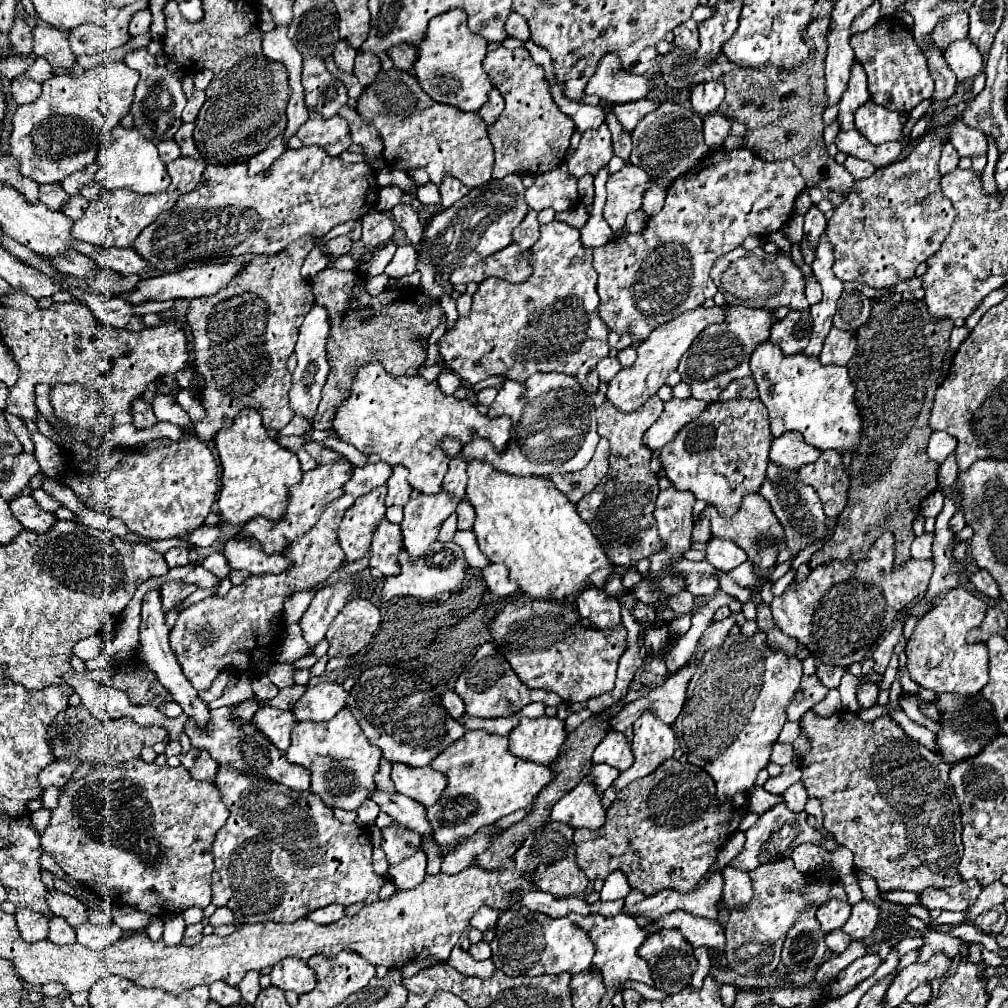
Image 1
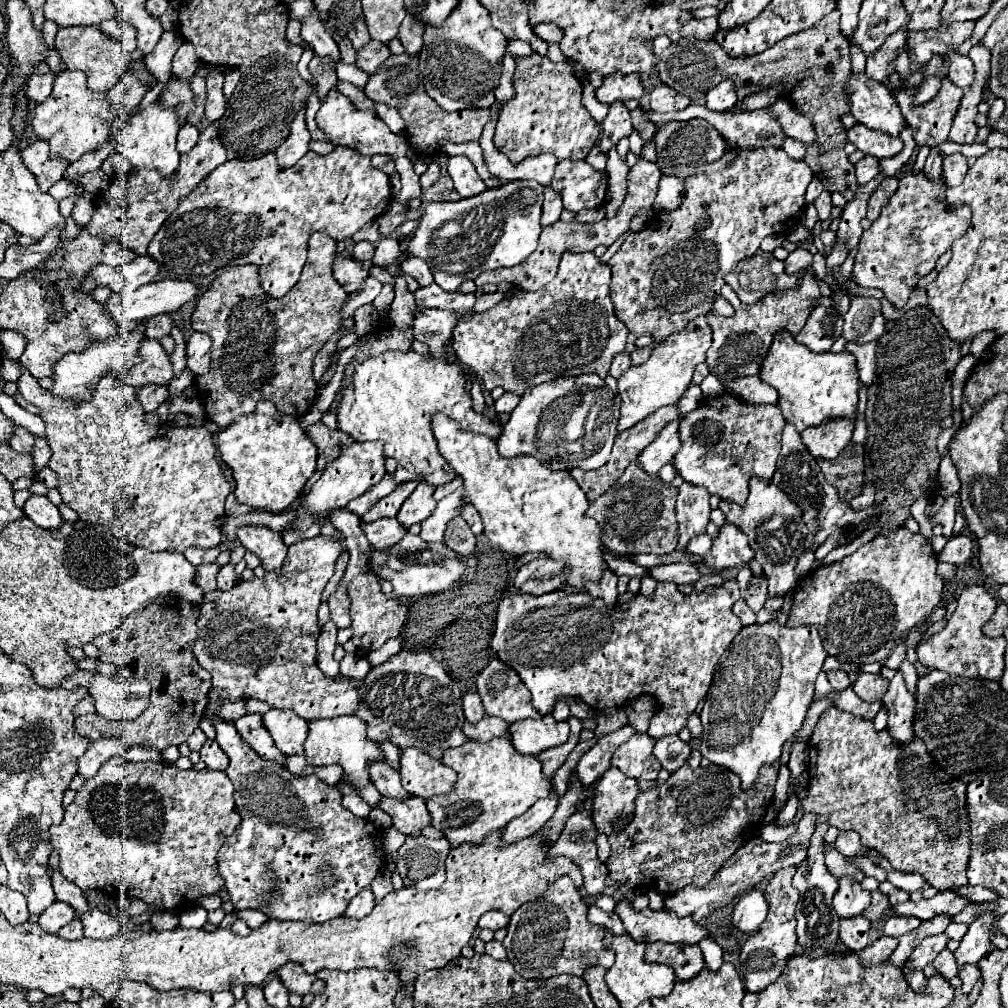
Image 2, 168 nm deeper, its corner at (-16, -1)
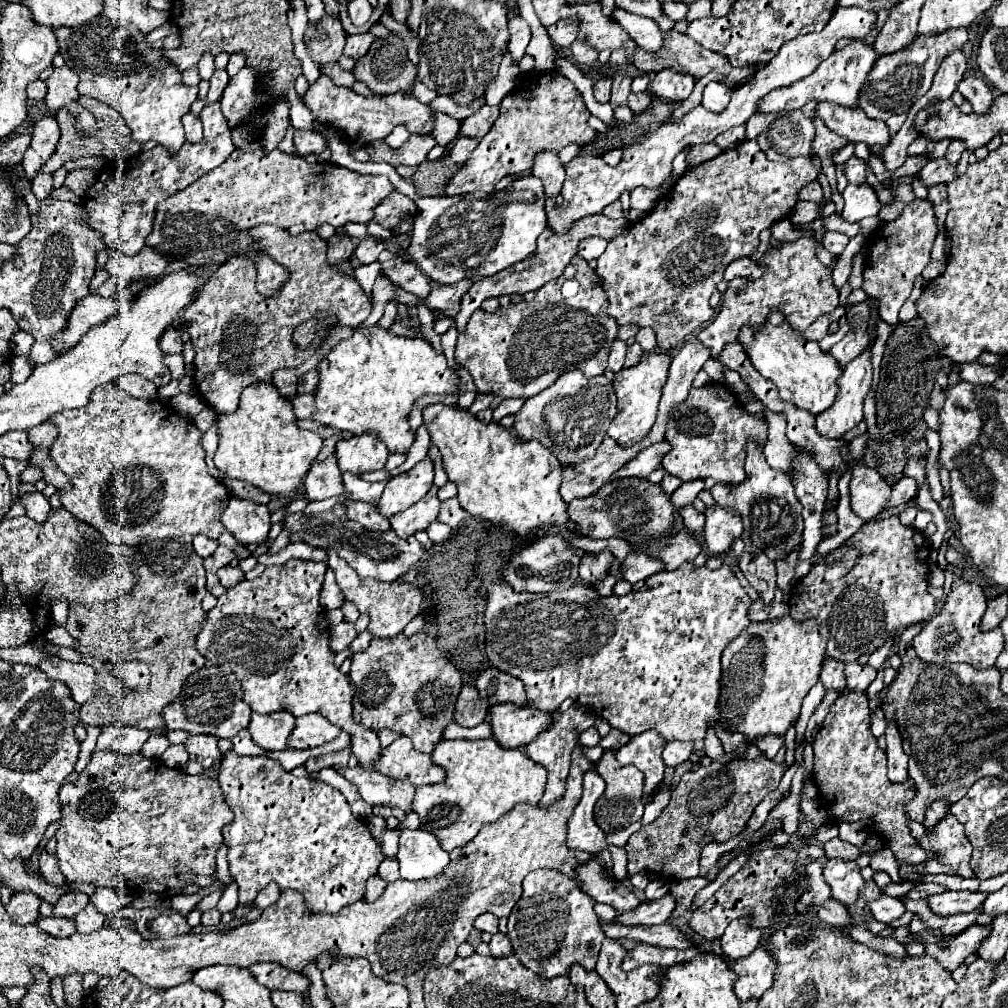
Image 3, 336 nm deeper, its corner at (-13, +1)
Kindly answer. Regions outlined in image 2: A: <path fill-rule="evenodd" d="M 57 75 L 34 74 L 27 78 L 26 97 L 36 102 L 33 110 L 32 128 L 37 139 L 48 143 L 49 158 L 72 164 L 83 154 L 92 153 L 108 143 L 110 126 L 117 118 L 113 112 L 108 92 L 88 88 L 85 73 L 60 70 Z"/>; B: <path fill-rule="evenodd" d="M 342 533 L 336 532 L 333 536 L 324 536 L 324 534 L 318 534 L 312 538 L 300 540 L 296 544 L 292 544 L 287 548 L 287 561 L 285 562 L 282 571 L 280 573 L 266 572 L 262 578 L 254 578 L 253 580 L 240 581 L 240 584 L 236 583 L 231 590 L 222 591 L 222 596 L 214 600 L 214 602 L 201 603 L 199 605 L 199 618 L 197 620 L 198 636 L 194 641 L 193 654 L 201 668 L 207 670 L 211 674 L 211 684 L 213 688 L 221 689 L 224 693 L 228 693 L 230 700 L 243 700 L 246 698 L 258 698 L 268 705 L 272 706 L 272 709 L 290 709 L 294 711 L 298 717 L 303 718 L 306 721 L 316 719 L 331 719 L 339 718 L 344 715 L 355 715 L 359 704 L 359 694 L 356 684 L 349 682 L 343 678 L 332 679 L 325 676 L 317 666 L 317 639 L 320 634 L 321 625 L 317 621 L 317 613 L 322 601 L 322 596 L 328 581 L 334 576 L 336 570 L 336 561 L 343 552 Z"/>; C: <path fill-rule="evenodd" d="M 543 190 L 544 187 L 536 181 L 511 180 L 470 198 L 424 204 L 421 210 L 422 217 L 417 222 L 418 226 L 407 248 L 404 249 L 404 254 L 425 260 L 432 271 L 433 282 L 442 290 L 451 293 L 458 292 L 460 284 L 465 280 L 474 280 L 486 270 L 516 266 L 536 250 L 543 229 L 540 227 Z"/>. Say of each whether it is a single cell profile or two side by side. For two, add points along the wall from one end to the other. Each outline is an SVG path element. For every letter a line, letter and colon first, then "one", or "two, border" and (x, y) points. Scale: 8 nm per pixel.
A: two, border (55, 75), (51, 92), (46, 99), (37, 104)
B: one
C: one

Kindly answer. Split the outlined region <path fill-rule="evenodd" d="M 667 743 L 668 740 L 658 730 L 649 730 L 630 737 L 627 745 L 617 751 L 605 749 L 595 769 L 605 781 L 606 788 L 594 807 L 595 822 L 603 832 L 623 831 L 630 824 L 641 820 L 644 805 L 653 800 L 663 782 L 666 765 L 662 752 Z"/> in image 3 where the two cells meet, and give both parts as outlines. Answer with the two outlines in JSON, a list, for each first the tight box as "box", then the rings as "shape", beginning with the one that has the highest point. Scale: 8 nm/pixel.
[{"box":[615,730,668,805],"shape":[[[649,730],[630,737],[627,745],[615,751],[615,757],[621,765],[632,765],[644,774],[643,805],[649,804],[659,791],[665,772],[662,752],[668,740],[658,730]]]},{"box":[594,750,644,833],"shape":[[[607,750],[602,754],[598,763],[596,763],[596,772],[605,781],[606,788],[602,797],[598,799],[594,807],[594,819],[597,826],[606,833],[624,830],[633,824],[639,822],[643,816],[644,805],[642,797],[644,794],[644,774],[632,765],[621,765],[615,757],[614,750]]]}]

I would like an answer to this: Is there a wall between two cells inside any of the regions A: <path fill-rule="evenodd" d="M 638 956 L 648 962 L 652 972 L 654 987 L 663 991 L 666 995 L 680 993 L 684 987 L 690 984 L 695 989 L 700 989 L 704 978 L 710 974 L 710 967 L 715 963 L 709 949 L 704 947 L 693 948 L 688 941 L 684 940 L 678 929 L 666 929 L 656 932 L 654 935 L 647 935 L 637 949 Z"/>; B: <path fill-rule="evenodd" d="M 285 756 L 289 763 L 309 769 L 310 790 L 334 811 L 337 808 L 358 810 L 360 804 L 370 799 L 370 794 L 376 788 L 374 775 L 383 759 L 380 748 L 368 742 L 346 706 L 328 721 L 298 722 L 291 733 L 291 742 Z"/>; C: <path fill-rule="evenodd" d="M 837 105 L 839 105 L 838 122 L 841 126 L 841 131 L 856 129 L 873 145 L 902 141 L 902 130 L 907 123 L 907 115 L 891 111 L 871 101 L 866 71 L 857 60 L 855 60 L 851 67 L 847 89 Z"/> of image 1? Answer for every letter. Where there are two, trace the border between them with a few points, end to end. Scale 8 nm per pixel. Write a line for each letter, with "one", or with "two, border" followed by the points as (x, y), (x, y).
A: two, border (693, 948), (692, 953), (695, 957), (696, 966), (690, 983)
B: one
C: two, border (870, 101), (864, 102), (853, 113), (855, 128)

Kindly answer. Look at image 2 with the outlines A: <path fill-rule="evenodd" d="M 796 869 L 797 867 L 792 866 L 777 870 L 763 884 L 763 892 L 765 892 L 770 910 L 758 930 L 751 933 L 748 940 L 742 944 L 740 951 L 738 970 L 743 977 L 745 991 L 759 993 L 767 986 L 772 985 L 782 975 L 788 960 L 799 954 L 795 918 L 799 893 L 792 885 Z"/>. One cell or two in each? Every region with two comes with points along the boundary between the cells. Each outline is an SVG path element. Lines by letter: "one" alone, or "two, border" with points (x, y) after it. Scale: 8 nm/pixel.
A: one

